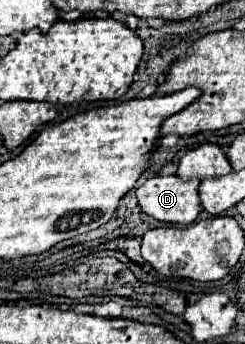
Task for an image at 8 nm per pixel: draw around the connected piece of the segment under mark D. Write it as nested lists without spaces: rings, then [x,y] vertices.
[[[156,174],[138,186],[136,198],[140,208],[160,222],[192,224],[202,212],[198,188],[198,178],[182,180],[176,174]]]

